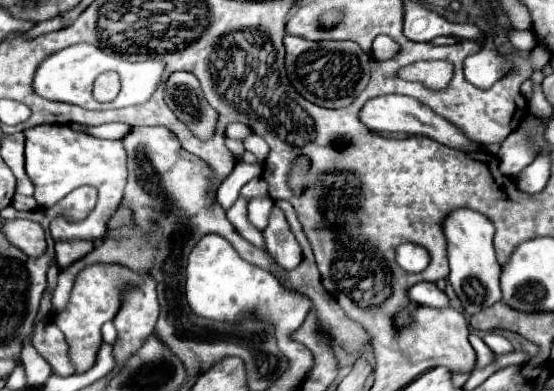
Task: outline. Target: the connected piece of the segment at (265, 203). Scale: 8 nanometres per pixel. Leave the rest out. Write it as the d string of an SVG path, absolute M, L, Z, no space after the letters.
M270 197L250 199L248 201L248 219L250 219L250 223L262 231L268 225L268 215L270 215L272 207L274 207L274 203L272 203Z

